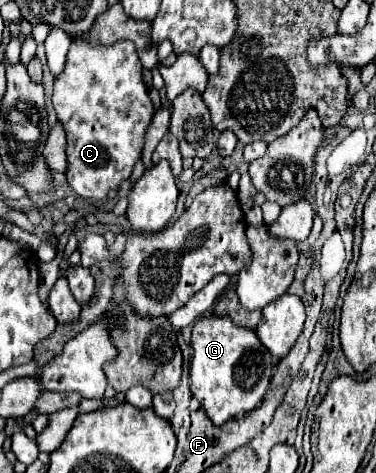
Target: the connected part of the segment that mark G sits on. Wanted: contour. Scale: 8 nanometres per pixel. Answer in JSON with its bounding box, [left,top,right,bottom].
[191,316,273,424]

